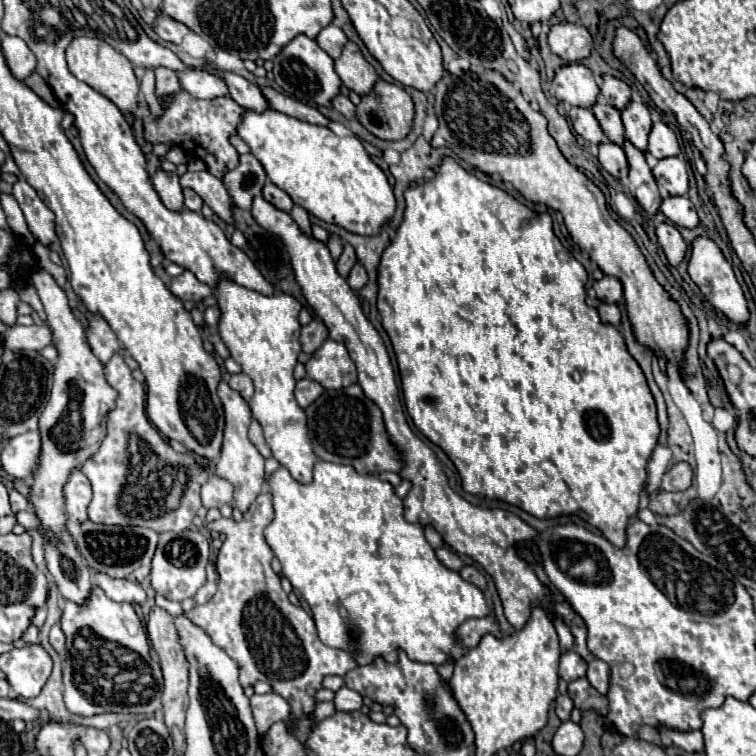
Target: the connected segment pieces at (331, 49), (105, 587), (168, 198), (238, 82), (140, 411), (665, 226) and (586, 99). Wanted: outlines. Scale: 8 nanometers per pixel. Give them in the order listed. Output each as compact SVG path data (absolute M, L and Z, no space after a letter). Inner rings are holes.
M328 25L320 31L320 35L316 37L316 43L332 57L332 59L338 59L342 55L342 49L344 45L348 43L346 35L342 33L342 29L338 29L336 25Z
M90 569L90 571L96 579L96 585L112 601L134 601L138 605L142 605L146 601L146 593L138 583L132 583L132 581L126 581L126 579L114 579L114 577L110 577L102 571L94 571L94 569Z
M158 171L154 175L154 179L152 179L152 185L154 185L156 193L160 195L162 203L166 205L166 209L170 209L170 211L184 211L182 187L178 183L178 175L176 173Z
M208 69L208 71L226 79L228 89L230 89L230 97L238 105L242 105L242 107L246 107L250 111L256 111L256 113L262 113L262 111L266 111L270 107L268 99L264 97L264 93L260 91L260 87L256 83L250 83L244 77L236 75L236 73L220 73L220 71L214 71L214 69Z
M116 353L104 365L104 375L108 385L118 391L118 399L116 407L106 417L106 439L94 457L82 465L82 471L90 479L94 491L94 497L88 505L88 519L102 525L144 525L156 533L186 531L202 505L200 489L208 481L208 471L196 463L194 455L176 453L160 437L160 431L148 421L144 411L144 385L132 377L132 371L124 363L122 355ZM126 441L130 455L126 451ZM156 457L164 465L172 467L164 467Z
M660 223L656 227L656 237L658 237L658 243L664 249L670 265L678 265L686 251L686 243L684 243L682 235L678 233L678 229L672 223Z
M568 63L558 67L550 81L550 91L562 103L578 107L592 107L600 93L592 71L582 63Z

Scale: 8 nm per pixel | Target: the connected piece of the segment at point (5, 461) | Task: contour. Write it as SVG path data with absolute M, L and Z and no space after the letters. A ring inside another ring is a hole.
M38 431L12 437L2 449L2 467L16 479L32 479L40 461L42 439Z

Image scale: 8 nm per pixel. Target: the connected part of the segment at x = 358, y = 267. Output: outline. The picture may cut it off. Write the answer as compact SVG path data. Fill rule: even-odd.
M356 263L356 265L352 267L352 273L348 275L348 285L350 285L354 291L360 291L366 283L368 283L366 269L362 267L362 263Z

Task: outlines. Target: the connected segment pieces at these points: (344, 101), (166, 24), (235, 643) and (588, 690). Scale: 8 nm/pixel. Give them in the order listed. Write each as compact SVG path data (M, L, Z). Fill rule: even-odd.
M338 95L338 97L332 101L332 107L334 107L336 111L340 111L346 119L356 119L356 105L354 105L348 97Z
M160 15L158 21L154 23L154 31L156 31L156 35L160 39L164 39L168 43L176 43L176 45L180 45L182 39L190 33L190 29L186 25L178 23L178 21L172 21L172 19L164 17L164 15Z
M260 493L240 521L222 517L206 525L209 530L220 530L226 535L216 559L216 571L220 575L218 591L206 605L194 607L186 617L206 629L210 639L230 657L238 657L242 685L266 681L274 693L290 703L290 715L284 723L300 743L306 743L318 725L312 713L318 705L316 693L322 689L324 675L348 673L356 663L348 653L324 645L318 639L312 617L304 609L294 607L282 591L280 577L270 567L274 553L264 539L264 529L272 519L272 495Z
M578 677L568 683L568 695L574 701L574 707L580 711L596 711L600 715L608 715L608 701L602 697L586 677Z

